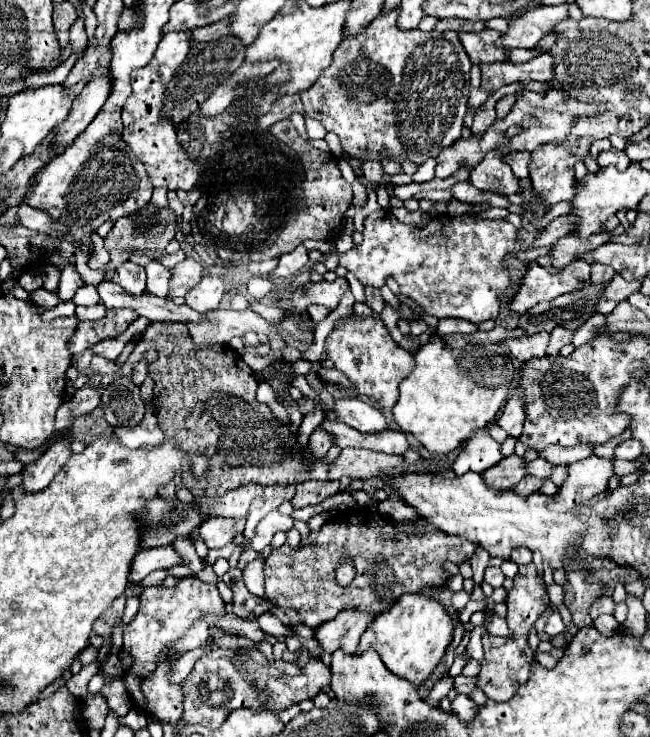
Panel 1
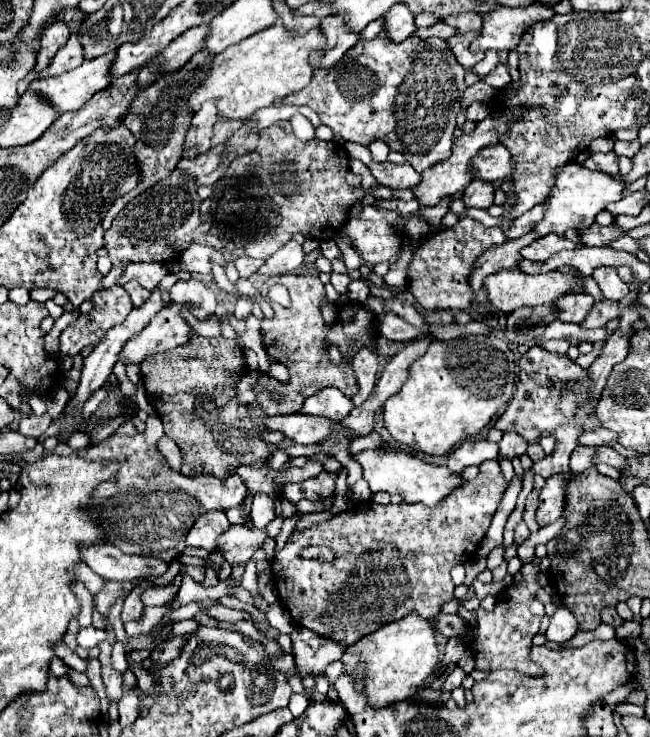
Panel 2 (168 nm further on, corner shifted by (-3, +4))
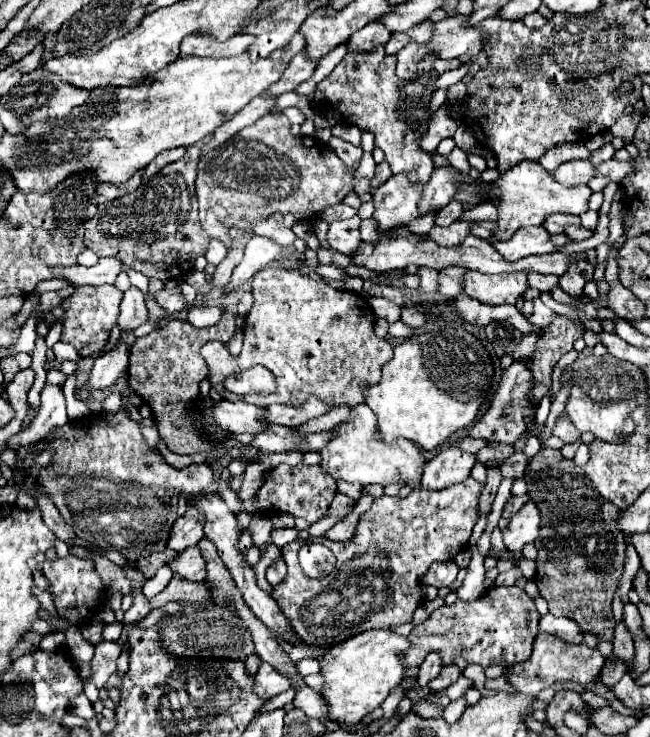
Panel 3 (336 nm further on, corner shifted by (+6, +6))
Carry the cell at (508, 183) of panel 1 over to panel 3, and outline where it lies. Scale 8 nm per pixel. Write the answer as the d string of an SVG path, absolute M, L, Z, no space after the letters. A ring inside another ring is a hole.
M449 202L445 208L441 208L437 214L435 214L435 226L449 226L453 224L455 220L459 220L463 208L459 202Z

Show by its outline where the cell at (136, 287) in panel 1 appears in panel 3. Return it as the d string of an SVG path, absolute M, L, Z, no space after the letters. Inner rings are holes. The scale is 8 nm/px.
M131 286L121 302L121 314L119 314L119 328L121 332L133 332L141 324L147 322L147 306L143 300L143 292Z

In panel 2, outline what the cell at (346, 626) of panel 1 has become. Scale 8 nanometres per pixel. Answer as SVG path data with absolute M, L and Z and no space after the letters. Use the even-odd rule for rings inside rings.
M294 628L290 636L294 662L300 674L322 674L330 662L340 660L342 654L346 652L346 646L340 644L338 640L324 638L316 632L310 632L308 628Z

